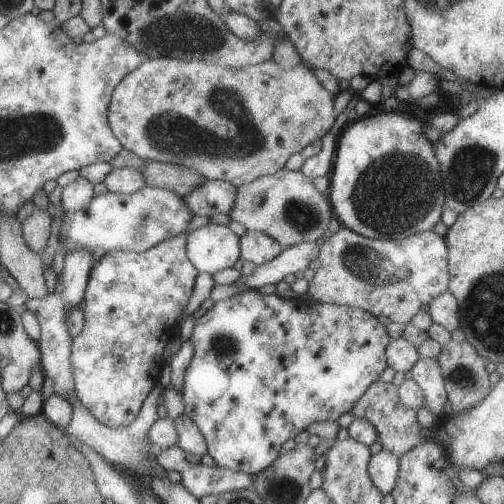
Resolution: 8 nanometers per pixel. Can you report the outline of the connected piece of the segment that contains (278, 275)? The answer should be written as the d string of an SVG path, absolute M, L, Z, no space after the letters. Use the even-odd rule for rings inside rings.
M320 242L299 243L281 249L275 258L257 265L257 268L247 274L239 276L239 282L245 286L257 290L262 286L276 284L287 274L295 274L298 270L305 271L311 260L315 260L319 254Z

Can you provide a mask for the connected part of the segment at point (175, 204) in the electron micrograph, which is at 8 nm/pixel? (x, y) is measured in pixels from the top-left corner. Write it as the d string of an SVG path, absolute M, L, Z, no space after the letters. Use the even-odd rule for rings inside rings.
M145 187L133 194L105 192L93 196L83 210L64 211L58 232L58 244L65 252L101 248L103 252L127 250L143 252L168 238L186 234L193 217L183 198L167 188Z

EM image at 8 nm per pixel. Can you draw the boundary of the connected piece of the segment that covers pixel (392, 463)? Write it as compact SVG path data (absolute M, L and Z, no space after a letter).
M382 450L373 454L367 464L367 474L371 484L381 492L390 493L399 476L399 460L392 452Z

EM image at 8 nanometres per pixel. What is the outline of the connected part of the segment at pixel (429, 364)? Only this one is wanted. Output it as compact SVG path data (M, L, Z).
M421 357L413 364L409 372L411 372L411 379L421 388L424 407L433 416L439 416L446 401L446 392L437 360Z

